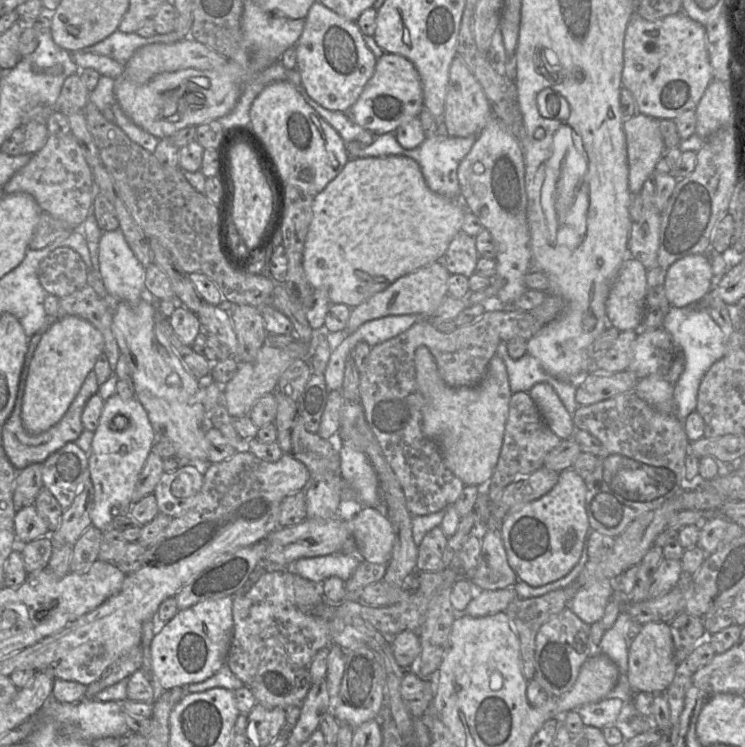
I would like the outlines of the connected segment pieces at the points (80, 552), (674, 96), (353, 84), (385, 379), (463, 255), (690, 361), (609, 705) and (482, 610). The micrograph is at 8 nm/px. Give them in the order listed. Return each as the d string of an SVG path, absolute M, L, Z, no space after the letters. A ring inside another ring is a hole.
M95 526L87 528L73 547L70 572L85 572L98 560L103 532Z
M634 11L624 36L623 60L621 85L631 92L637 106L637 113L658 120L674 120L683 111L695 110L713 79L705 26L689 18L683 11L655 21L645 20Z
M315 1L309 8L302 33L294 47L296 69L307 95L329 111L347 113L372 77L377 61L356 23Z
M505 308L499 311L485 312L475 322L456 327L450 333L440 332L431 320L421 318L405 332L371 347L366 367L359 373L360 402L365 420L377 440L387 464L401 485L406 507L411 516L429 515L447 509L456 502L465 487L464 483L445 466L438 444L422 432L421 420L424 400L416 382L415 350L422 345L430 350L437 364L438 372L448 386L474 386L485 377L489 362L496 355L496 349L500 342L506 343L517 337L527 341L540 328L539 322L531 313L515 308Z
M460 231L450 242L442 263L449 274L461 274L469 278L478 261L475 238Z
M696 305L671 306L662 327L672 336L674 343L685 358L684 370L673 385L674 415L683 422L690 413L696 410L698 389L705 373L713 363L726 354L727 336L706 309Z
M604 697L601 700L576 709L584 725L603 729L615 726L625 702L618 697Z
M513 586L496 590L476 590L463 613L472 617L481 617L505 611L507 606L517 598Z

